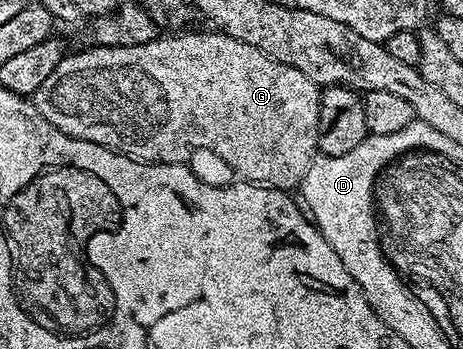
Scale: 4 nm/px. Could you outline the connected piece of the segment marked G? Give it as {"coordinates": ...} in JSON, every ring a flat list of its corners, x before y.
{"coordinates":[[217,30,210,32,184,32,180,36,159,35,153,40,143,44,132,46,116,46,115,48,103,48,90,46,87,52,78,52,75,56,63,55,60,66,48,74,48,78,40,85,32,97,36,110,56,126,64,134,72,138,80,138,88,142,96,142,96,146,104,146,113,152,119,152,133,160,139,160,141,164,169,164,182,166,187,163,193,148,203,148,214,156,219,156,234,172,239,172,243,181,251,184,261,184,267,188,280,188,294,190,301,185,302,180,308,174,315,155,318,152,318,123,320,122,320,98,322,97,319,85,314,84,308,74,300,74,287,64,276,62,268,54,256,50,256,46,248,46,248,42,240,42,231,36,225,36]]}

